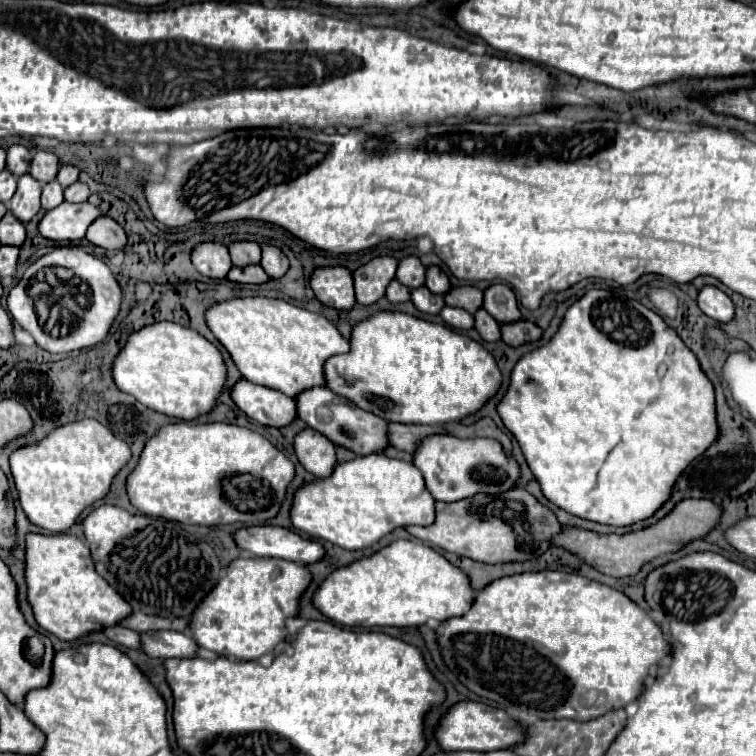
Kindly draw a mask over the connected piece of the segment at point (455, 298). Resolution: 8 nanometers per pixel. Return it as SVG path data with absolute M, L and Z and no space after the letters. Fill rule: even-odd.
M457 286L457 288L451 288L443 296L443 300L447 306L463 308L469 314L475 314L475 310L481 308L481 302L483 302L483 290L479 290L475 286Z

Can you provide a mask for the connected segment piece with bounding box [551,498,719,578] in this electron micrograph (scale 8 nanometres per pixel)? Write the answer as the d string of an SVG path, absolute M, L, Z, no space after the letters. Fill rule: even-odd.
M685 498L669 514L665 514L661 520L657 520L655 524L651 524L647 528L627 532L627 534L597 534L597 532L577 528L577 526L563 526L561 532L557 536L553 536L551 546L571 552L581 562L593 566L601 574L623 578L623 576L635 574L643 566L643 562L657 558L665 552L675 552L681 546L685 546L687 542L701 538L717 524L717 520L719 520L719 510L711 500ZM709 518L711 518L711 524L709 524Z

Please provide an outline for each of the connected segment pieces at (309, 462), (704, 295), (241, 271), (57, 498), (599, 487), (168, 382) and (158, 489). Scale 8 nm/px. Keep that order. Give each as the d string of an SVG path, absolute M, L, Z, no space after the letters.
M313 428L299 432L293 440L293 448L301 466L317 478L329 476L333 472L333 466L337 464L335 444Z
M703 286L699 290L697 304L709 318L713 318L717 322L729 322L733 318L735 306L733 306L731 298L715 286Z
M249 264L245 268L231 266L227 278L233 280L233 282L241 282L241 284L261 284L261 282L269 280L269 276L261 268L261 264Z
M93 418L75 420L49 432L43 440L19 446L11 452L9 464L27 518L53 534L67 532L79 514L109 490L113 476L131 458L129 446L107 426Z
M589 290L583 298L579 298L575 304L571 304L559 324L559 330L541 348L535 348L527 354L523 354L515 368L511 370L511 382L509 388L503 396L503 400L497 404L497 412L505 424L505 428L515 436L515 440L521 446L521 452L541 486L543 496L553 502L555 506L563 508L565 512L601 522L601 524L611 524L611 526L631 526L639 520L649 518L667 498L669 492L679 478L679 474L701 454L713 440L717 438L717 422L715 422L715 394L713 394L713 384L701 370L695 354L683 344L683 340L675 334L675 330L667 328L663 318L655 314L653 310L645 308L637 300L631 300L623 294L615 294L611 290Z
M155 322L127 336L127 342L113 360L111 376L117 388L131 394L147 408L153 408L161 414L175 416L181 420L195 420L199 414L205 414L215 406L219 390L225 382L225 364L221 352L209 340L199 336L195 330L189 330L175 322Z
M177 422L161 428L145 444L125 488L139 514L201 526L233 522L251 526L279 512L293 474L293 462L249 428L223 422Z

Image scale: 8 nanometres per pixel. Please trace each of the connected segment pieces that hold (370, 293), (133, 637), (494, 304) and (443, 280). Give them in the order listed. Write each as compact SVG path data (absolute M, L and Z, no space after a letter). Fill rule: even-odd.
M377 256L367 264L359 266L353 272L357 302L359 304L377 302L385 294L389 280L395 276L395 268L397 260L393 256Z
M109 626L109 628L103 628L101 632L115 644L123 644L127 648L139 648L139 634L135 630L129 630L123 626Z
M493 284L485 288L485 302L483 308L497 320L497 322L515 322L521 318L521 312L517 308L515 294L505 284ZM497 296L503 296L505 302L497 302Z
M429 266L429 268L427 268L425 286L429 286L429 290L431 290L433 294L445 294L445 292L451 288L447 274L445 274L439 266Z

